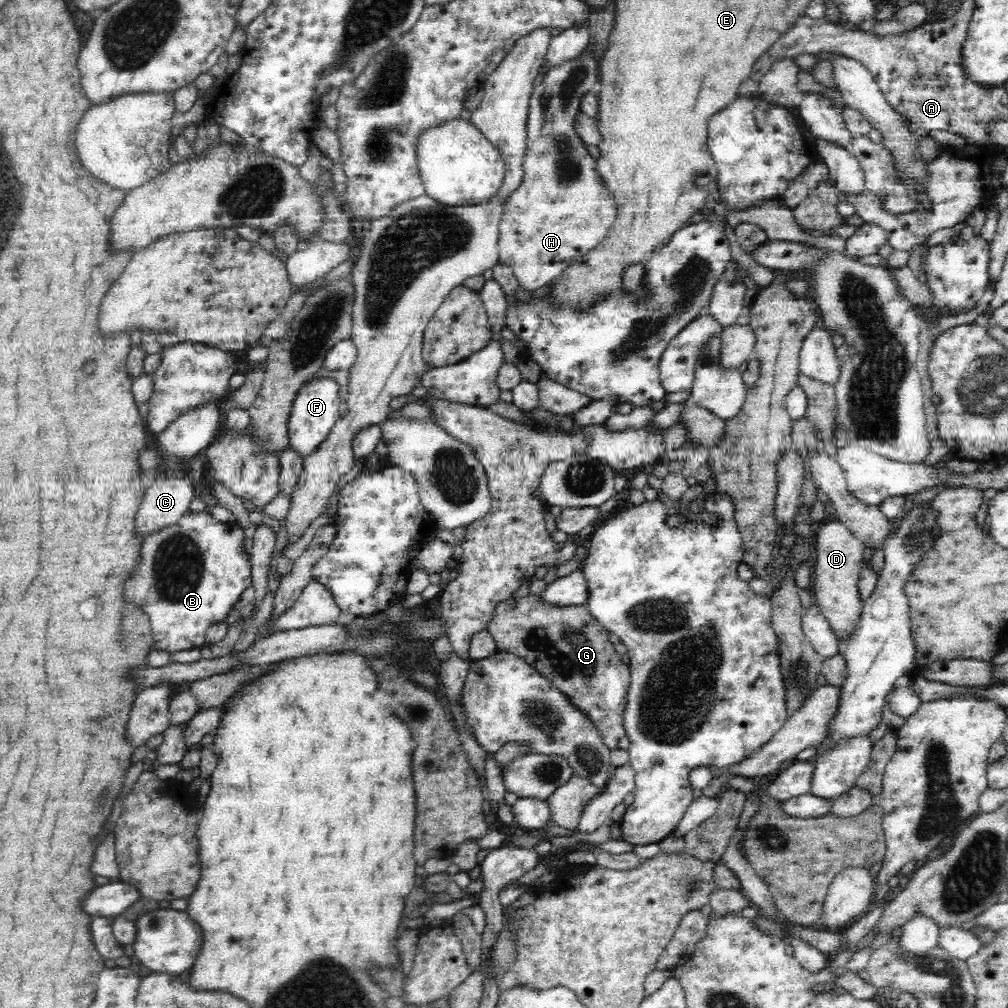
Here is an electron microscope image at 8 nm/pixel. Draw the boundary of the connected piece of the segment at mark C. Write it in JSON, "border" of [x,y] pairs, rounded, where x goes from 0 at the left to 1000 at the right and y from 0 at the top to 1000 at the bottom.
{"border":[[[175,474],[175,476],[151,478],[151,481],[145,484],[136,511],[133,512],[135,532],[143,536],[150,529],[156,529],[158,525],[174,521],[187,508],[187,501],[191,494],[193,493],[189,476]]]}

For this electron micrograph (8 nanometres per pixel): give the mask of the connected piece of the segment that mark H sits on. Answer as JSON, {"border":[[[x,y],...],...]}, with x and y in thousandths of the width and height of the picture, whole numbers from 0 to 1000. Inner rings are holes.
{"border":[[[583,44],[574,56],[558,64],[548,66],[532,85],[525,99],[522,115],[522,147],[518,155],[518,181],[512,189],[506,192],[501,201],[494,224],[495,261],[503,263],[514,277],[515,286],[511,290],[511,300],[516,290],[530,289],[545,282],[558,270],[569,262],[573,256],[591,246],[602,234],[610,222],[613,206],[605,198],[606,191],[601,190],[601,183],[593,179],[592,159],[583,152],[581,143],[570,128],[570,119],[576,111],[576,99],[580,93],[590,89],[595,57]]]}

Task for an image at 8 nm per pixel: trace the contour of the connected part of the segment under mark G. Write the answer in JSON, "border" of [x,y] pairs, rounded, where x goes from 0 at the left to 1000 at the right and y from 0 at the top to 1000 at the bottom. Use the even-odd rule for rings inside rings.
{"border":[[[524,590],[517,595],[504,594],[491,603],[490,611],[483,619],[482,626],[488,630],[492,643],[509,648],[522,658],[529,660],[541,675],[564,692],[564,696],[588,715],[596,728],[597,737],[605,744],[612,743],[614,735],[620,731],[618,707],[625,678],[624,660],[617,657],[616,651],[605,638],[604,624],[589,614],[581,600],[545,600],[536,591]]]}

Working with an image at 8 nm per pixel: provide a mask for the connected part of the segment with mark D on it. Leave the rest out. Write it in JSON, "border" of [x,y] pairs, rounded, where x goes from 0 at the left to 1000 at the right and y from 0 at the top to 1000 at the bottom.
{"border":[[[829,514],[817,515],[809,523],[808,544],[810,544],[810,563],[805,585],[813,607],[823,618],[834,641],[842,634],[843,627],[850,622],[855,607],[854,591],[851,590],[851,575],[857,563],[858,542],[846,532],[846,528]]]}

